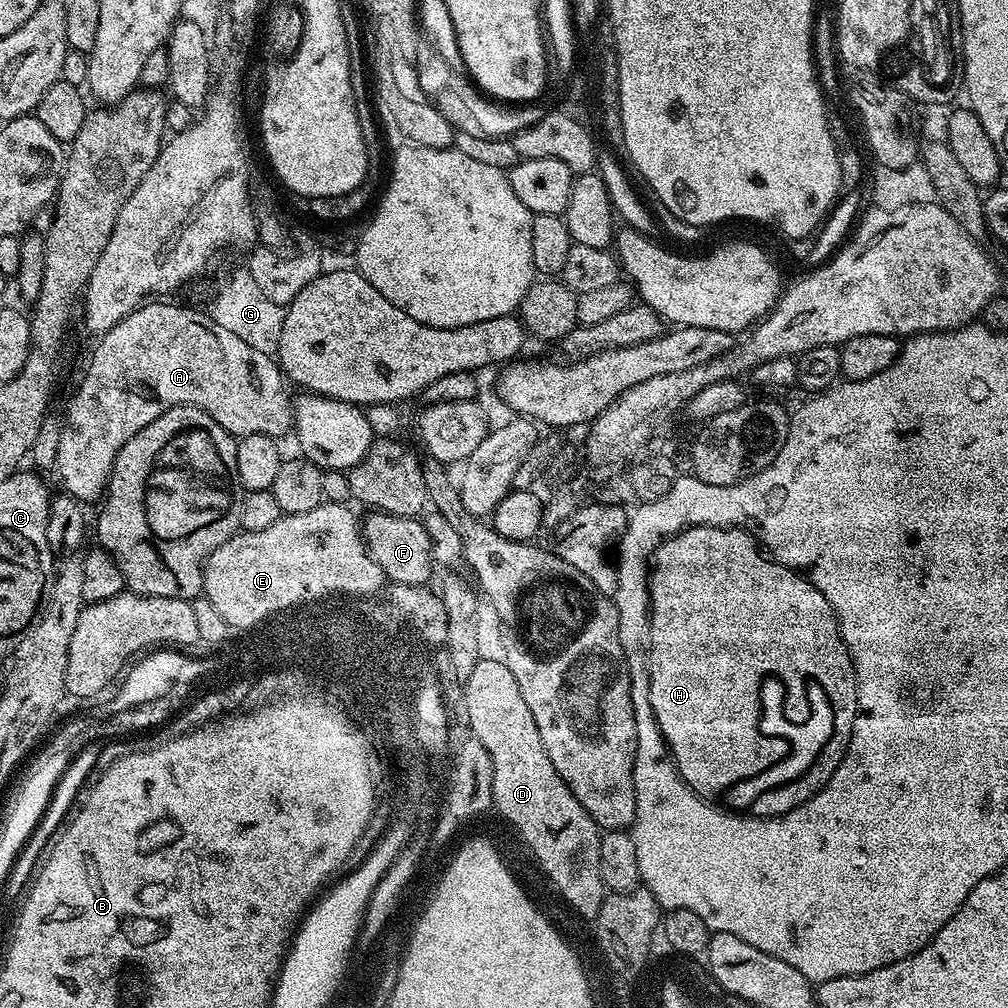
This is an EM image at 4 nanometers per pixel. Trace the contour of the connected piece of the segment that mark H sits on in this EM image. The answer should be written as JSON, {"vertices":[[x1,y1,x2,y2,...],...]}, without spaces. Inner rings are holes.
{"vertices":[[701,524,689,526,682,532,668,537,656,550,654,557,654,571,648,581,648,599,650,601,650,619,652,629,646,641,648,645,648,673,650,674,650,706,654,706,654,718,658,722,660,732,664,735,667,751,670,753,680,777,694,789,699,796,716,798,719,794,727,793,728,789,739,780,744,780,754,774,762,774,770,766,783,760,792,748,782,744,782,734,771,732,768,736,760,735,760,719,758,719,758,682,764,672,778,672,786,678,788,686,792,688,792,664,800,664,806,672,816,672,822,682,836,680,838,686,850,694,856,694,856,680,850,680,850,672,856,672,852,665,852,655,844,645,840,633,840,624,832,612,830,602,813,585,807,576,794,568,788,568,775,558,769,558,762,551,757,537,740,526,717,526,714,524],[728,566,740,566,738,576,730,574]]}

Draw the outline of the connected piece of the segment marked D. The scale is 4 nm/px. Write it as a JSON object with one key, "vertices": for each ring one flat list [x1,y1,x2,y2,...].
{"vertices":[[478,661,466,683,466,711,469,714,472,734,486,746,492,763,492,788,500,807,523,828,524,835,535,845,531,855,535,861,544,861,548,870,560,884,568,899,572,900,585,915,598,915,606,899,604,879,600,873,600,837,602,829,586,814,582,802,574,798,570,786,554,770,554,762,546,754,542,746,542,738,538,734,538,726,534,726,534,714,522,699,522,690,518,690,518,682,514,682,514,674,510,674,507,663,498,661]]}

